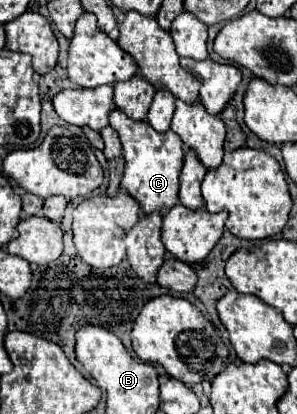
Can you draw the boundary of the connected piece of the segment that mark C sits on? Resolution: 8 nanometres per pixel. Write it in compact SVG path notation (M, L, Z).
M117 109L111 113L109 123L123 143L125 173L121 179L121 189L141 205L145 215L175 207L179 203L179 173L185 157L179 135L173 131L157 133L147 121L133 121Z

